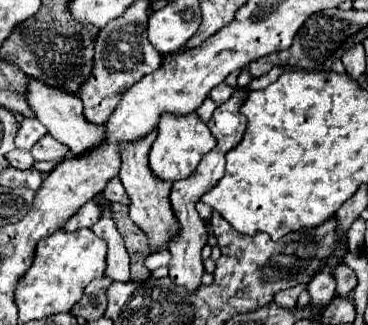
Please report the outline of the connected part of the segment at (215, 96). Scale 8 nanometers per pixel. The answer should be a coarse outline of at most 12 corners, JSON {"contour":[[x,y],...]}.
{"contour":[[222,82],[210,92],[220,106],[232,96],[234,88]]}

